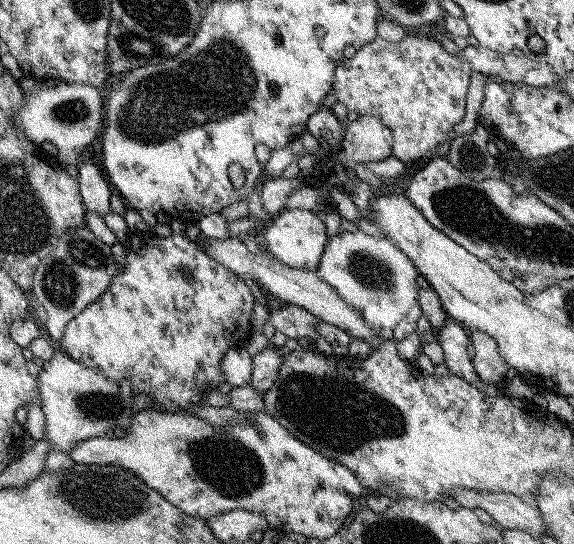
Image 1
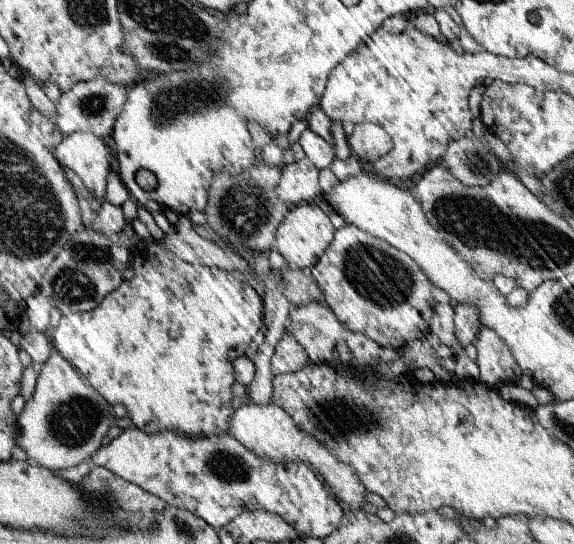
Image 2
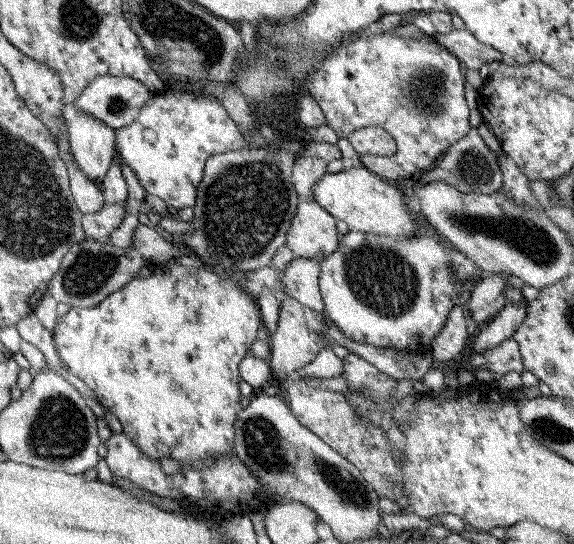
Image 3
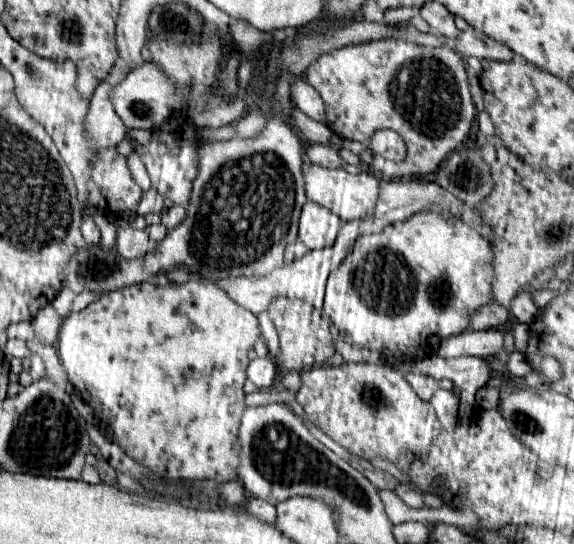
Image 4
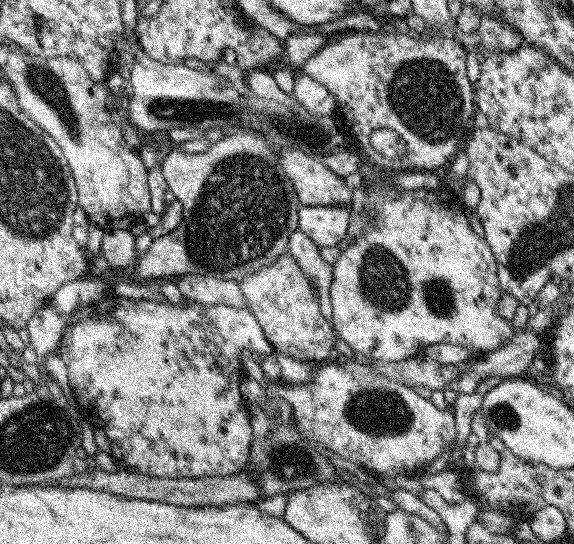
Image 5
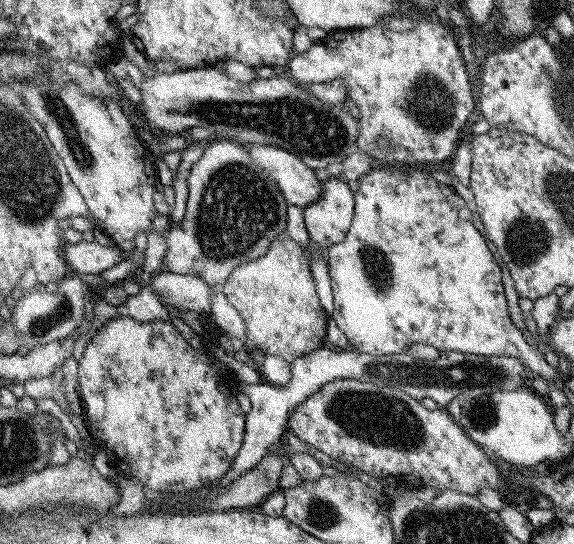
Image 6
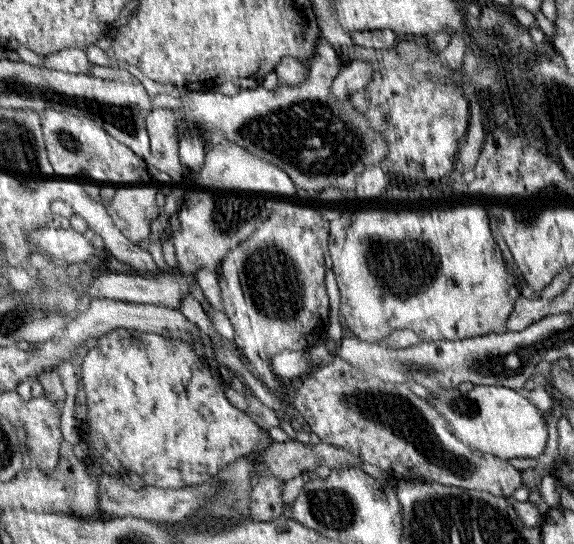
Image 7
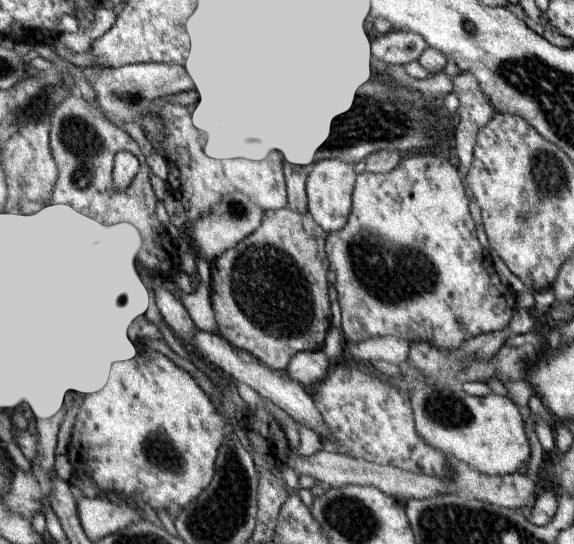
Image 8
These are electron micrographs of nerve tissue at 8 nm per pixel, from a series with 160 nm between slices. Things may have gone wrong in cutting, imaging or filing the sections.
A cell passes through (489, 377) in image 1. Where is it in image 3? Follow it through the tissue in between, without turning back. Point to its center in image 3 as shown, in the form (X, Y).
(506, 358)

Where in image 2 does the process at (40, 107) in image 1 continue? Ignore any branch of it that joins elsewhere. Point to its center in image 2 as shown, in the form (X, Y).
(92, 107)

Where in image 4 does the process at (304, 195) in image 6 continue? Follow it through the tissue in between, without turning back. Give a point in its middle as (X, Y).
(352, 197)

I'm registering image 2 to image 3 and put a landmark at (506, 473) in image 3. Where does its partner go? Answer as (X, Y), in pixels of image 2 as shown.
(506, 473)

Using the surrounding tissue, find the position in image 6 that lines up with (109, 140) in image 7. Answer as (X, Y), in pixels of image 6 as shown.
(110, 125)

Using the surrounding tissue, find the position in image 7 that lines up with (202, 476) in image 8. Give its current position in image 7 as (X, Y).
(203, 470)

